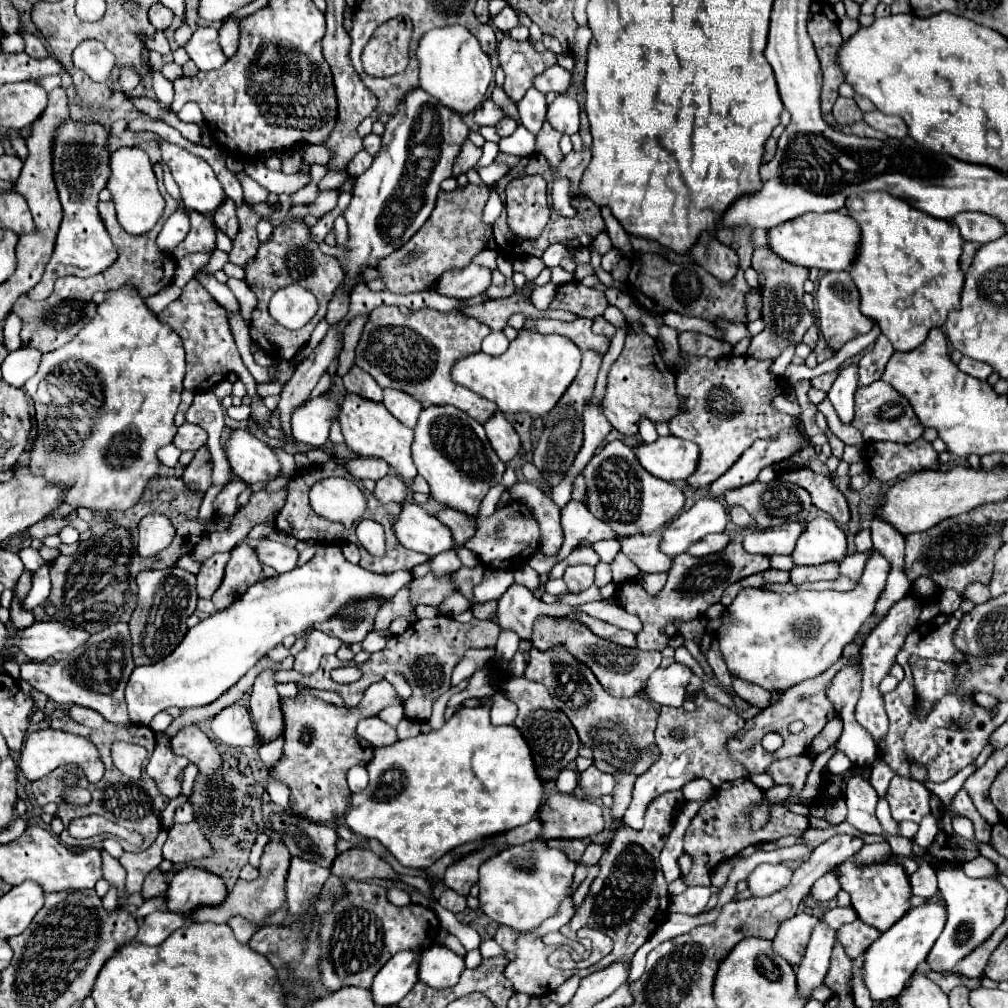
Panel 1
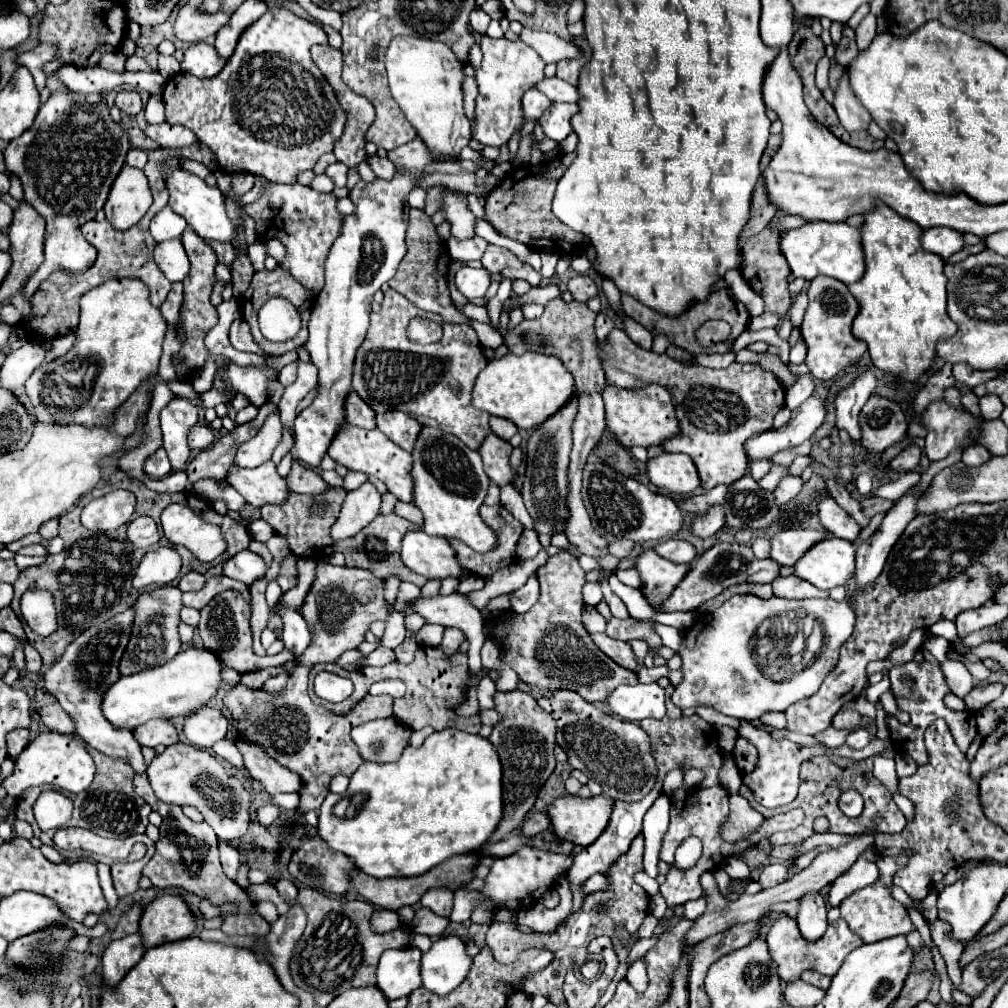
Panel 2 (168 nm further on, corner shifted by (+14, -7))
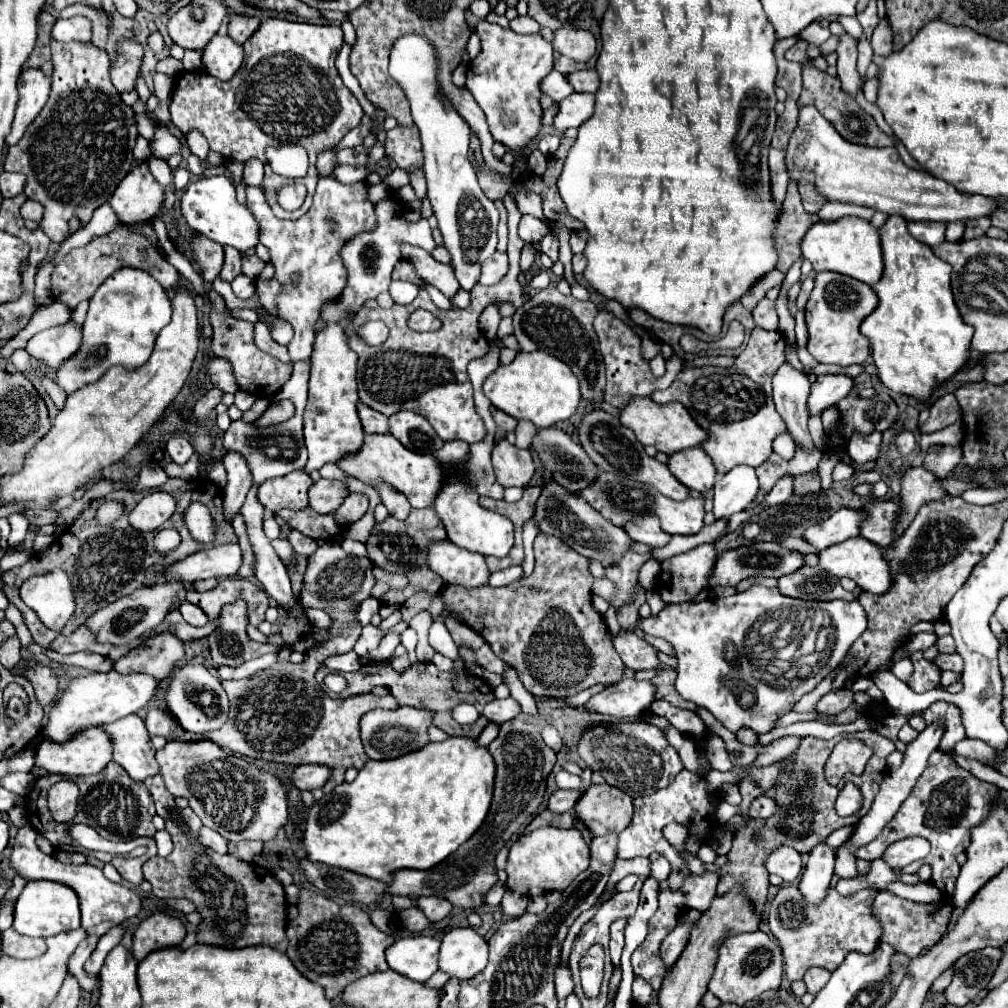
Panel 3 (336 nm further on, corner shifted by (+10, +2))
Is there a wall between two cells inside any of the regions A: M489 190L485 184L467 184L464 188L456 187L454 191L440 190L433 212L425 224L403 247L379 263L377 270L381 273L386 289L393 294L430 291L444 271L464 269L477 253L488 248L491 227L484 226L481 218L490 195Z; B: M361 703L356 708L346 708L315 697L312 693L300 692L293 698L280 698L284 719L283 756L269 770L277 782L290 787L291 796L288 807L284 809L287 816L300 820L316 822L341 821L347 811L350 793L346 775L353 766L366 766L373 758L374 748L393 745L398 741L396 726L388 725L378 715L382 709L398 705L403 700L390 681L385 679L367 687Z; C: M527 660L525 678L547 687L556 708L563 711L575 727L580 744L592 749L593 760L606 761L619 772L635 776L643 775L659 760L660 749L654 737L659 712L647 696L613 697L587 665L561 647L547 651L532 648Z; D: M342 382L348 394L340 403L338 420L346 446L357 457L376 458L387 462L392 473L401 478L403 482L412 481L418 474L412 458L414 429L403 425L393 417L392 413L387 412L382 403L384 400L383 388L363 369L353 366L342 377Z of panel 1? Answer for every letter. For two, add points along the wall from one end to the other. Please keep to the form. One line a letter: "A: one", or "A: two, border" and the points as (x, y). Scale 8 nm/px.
A: one
B: two, border (377, 716), (363, 718), (355, 728), (356, 732), (373, 748)
C: one
D: two, border (348, 393), (357, 394), (363, 398), (381, 403)

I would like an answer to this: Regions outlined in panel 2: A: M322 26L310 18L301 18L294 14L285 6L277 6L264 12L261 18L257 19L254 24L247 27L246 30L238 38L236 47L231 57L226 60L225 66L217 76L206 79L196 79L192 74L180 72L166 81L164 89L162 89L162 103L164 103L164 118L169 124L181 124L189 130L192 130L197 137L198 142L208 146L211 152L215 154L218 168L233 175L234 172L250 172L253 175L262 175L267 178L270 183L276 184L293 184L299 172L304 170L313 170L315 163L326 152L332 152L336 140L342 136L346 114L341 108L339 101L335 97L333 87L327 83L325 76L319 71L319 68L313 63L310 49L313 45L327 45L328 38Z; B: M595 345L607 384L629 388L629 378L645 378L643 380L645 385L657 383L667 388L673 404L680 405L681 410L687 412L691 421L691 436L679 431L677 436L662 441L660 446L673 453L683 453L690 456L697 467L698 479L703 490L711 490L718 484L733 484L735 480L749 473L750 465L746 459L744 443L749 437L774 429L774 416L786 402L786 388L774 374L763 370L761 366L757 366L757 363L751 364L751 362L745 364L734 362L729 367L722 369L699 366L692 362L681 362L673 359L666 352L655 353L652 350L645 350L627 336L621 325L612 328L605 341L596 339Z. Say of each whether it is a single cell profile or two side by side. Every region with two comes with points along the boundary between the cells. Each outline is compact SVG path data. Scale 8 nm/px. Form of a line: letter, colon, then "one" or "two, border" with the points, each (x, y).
A: one
B: one

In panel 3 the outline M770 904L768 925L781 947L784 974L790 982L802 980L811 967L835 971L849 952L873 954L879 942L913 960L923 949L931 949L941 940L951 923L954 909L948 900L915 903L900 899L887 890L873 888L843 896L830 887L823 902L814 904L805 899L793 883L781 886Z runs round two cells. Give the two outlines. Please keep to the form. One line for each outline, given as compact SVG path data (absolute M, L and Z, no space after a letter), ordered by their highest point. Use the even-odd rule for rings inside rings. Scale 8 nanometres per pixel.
M792 884L783 885L768 908L768 925L771 935L781 947L784 974L790 982L803 979L811 967L832 972L842 965L849 952L869 955L876 952L882 935L881 922L872 905L878 891L863 889L843 896L830 887L823 902L814 904L805 899L800 889Z
M884 890L878 891L872 908L878 921L881 922L880 942L890 945L894 951L905 954L913 960L923 949L931 949L941 940L943 933L947 931L947 925L951 923L954 905L948 900L939 903L915 903L900 899Z

